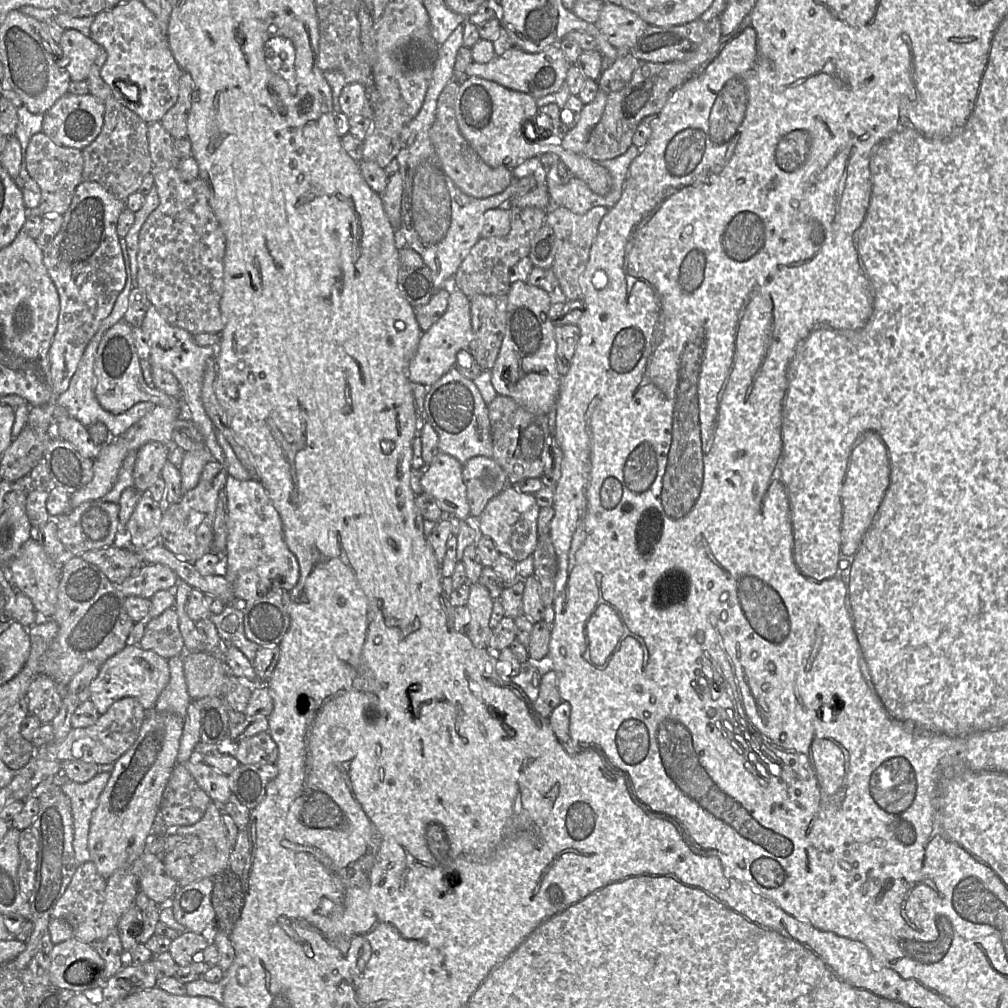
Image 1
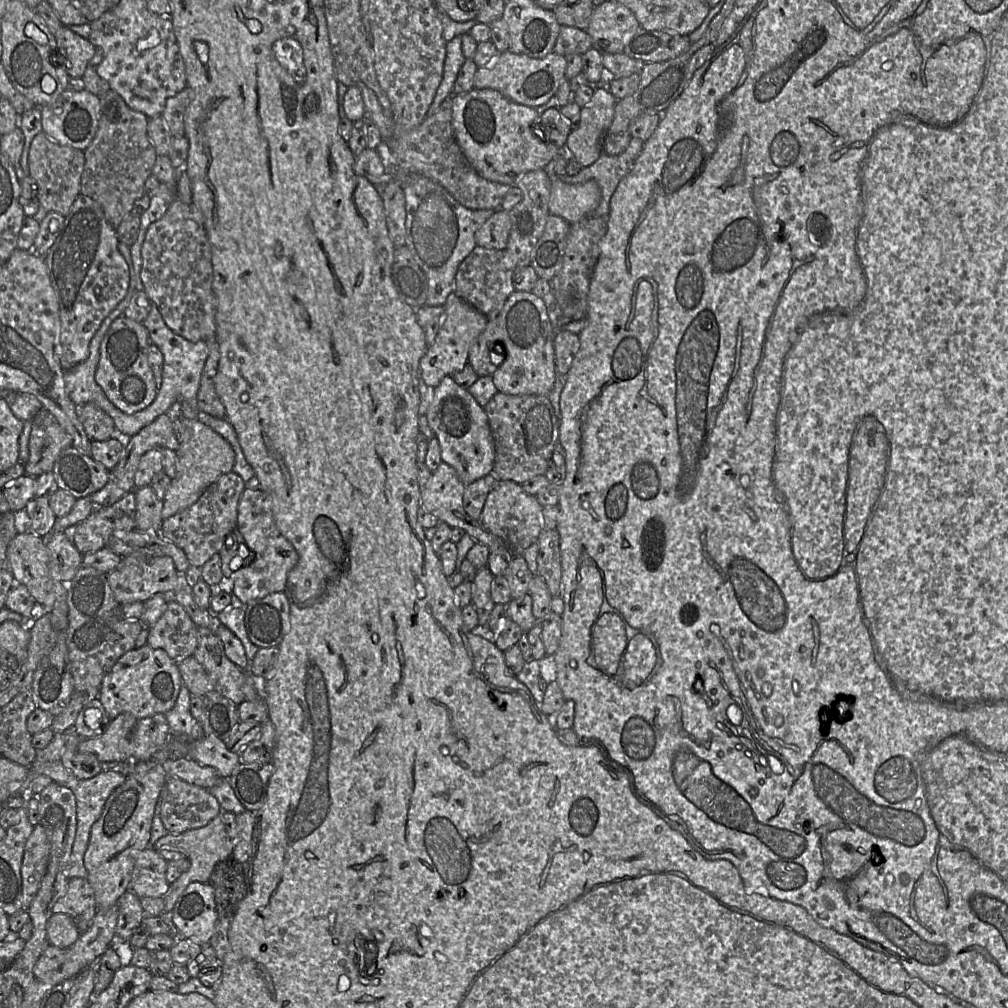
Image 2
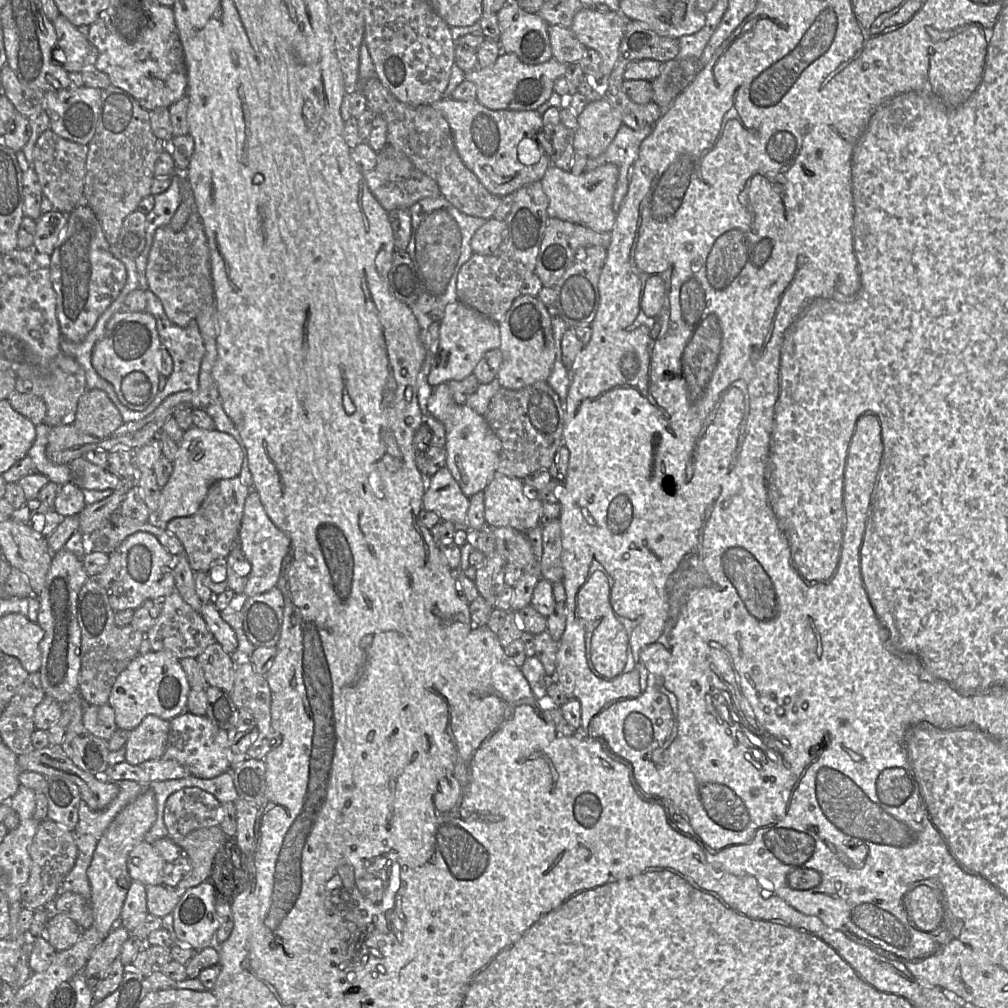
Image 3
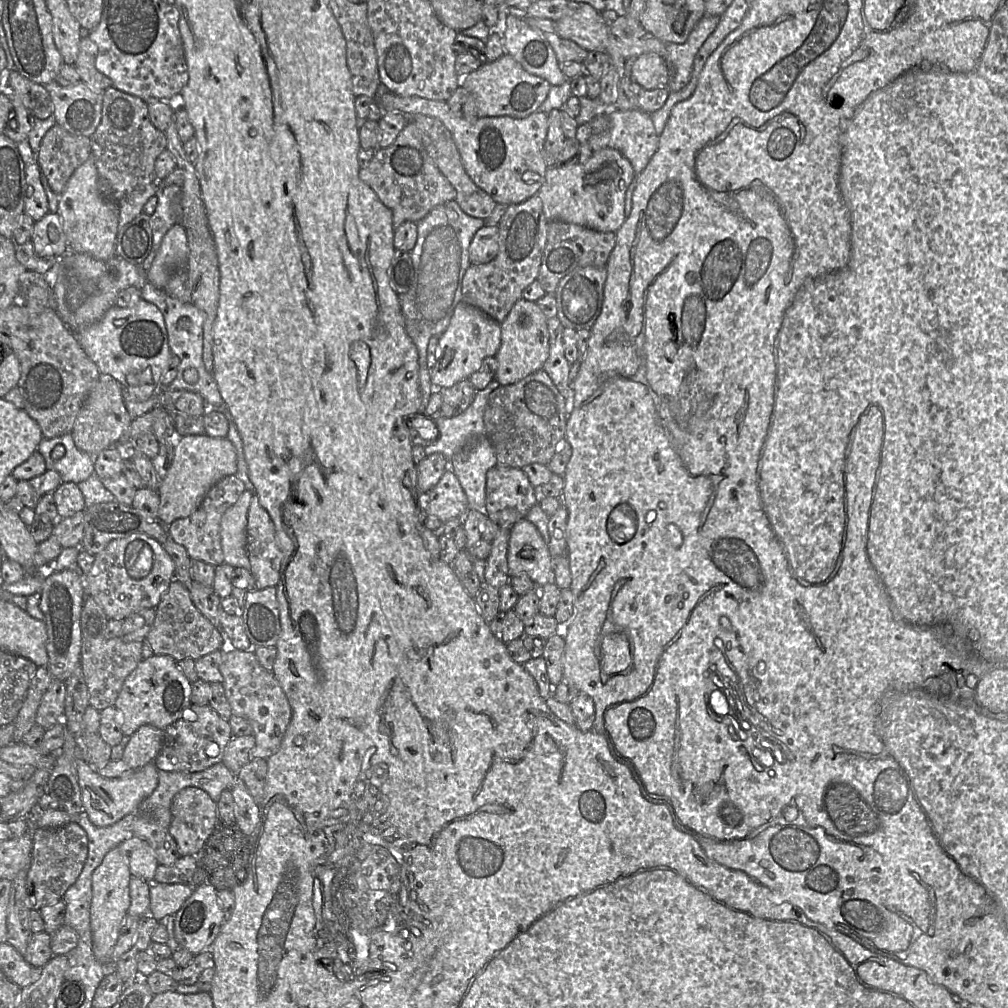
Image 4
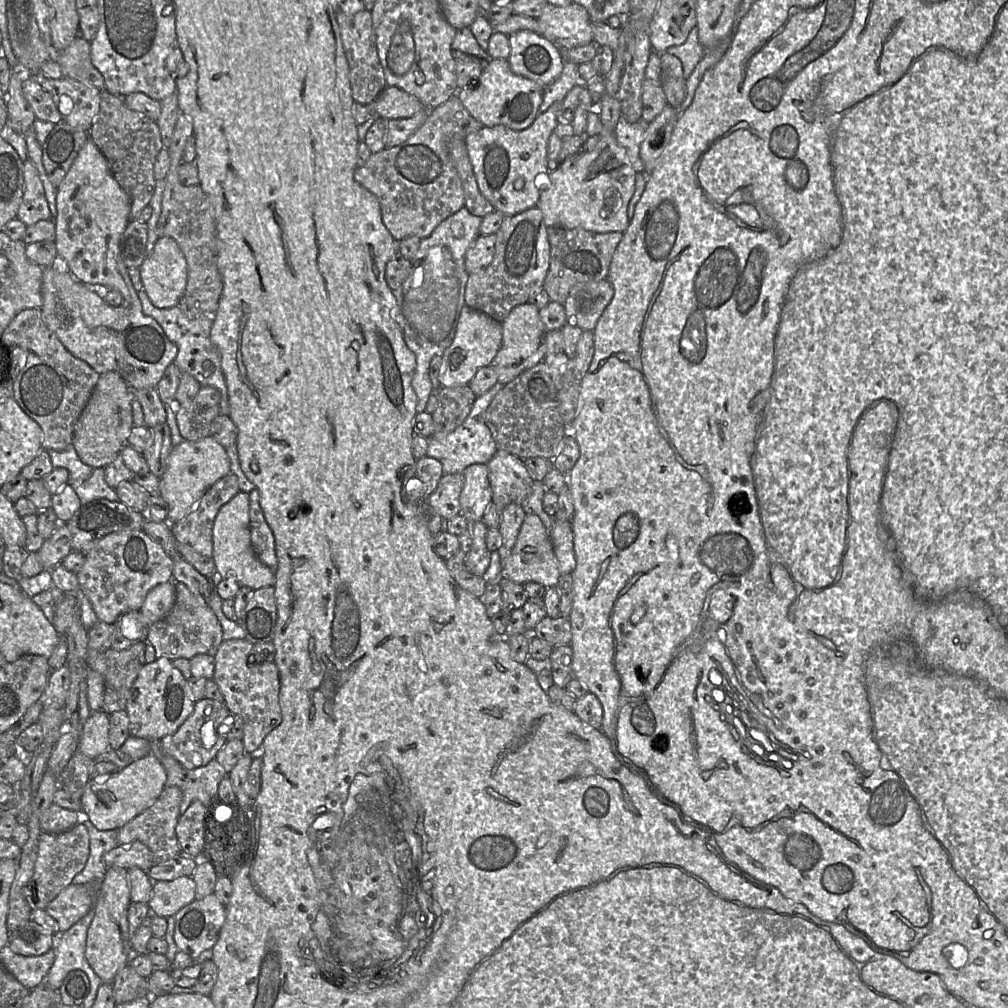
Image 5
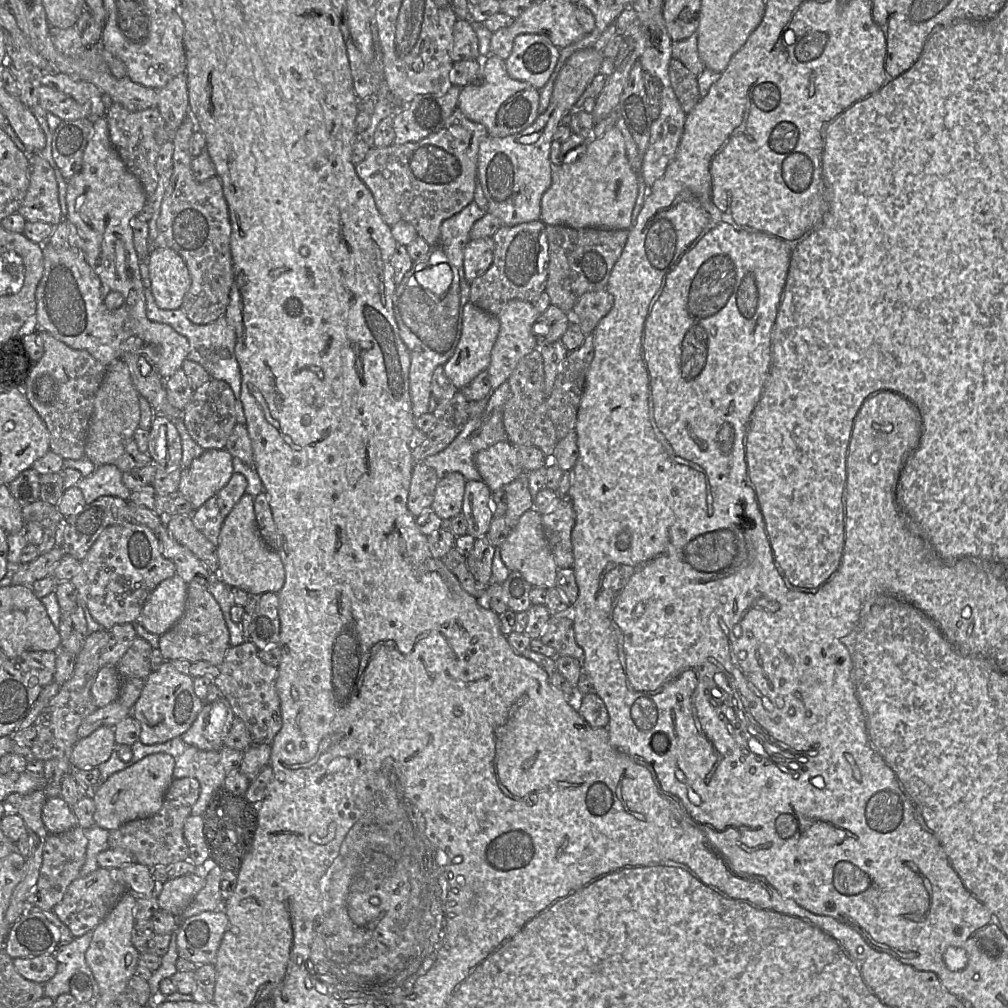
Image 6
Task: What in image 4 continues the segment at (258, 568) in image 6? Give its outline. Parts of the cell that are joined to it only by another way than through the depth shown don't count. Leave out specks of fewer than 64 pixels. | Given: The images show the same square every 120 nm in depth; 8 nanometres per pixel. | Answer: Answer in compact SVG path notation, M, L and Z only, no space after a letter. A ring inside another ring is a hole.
M244 490L239 499L223 514L220 522L224 563L250 570L246 550L247 514L254 491Z

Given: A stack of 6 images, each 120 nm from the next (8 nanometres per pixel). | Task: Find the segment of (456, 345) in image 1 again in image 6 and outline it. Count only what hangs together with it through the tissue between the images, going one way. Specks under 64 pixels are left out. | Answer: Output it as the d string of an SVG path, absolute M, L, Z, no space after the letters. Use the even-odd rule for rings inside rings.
M469 301L465 304L462 313L462 330L459 342L453 356L443 366L446 377L457 389L462 389L480 372L488 370L491 351L499 330L500 321L496 315L481 310Z

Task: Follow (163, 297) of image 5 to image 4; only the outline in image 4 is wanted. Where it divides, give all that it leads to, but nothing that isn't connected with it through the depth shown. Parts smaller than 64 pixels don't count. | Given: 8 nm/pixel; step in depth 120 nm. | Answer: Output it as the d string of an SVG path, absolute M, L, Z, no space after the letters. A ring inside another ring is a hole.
M175 223L165 234L152 262L146 272L146 280L157 289L164 287L171 273L186 266L189 257L188 239L183 225Z

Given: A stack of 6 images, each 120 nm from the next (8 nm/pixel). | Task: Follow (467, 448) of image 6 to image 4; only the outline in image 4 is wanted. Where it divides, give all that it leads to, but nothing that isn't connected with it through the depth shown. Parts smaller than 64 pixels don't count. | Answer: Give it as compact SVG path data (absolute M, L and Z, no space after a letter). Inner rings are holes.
M493 379L487 387L477 391L472 403L457 416L446 418L436 415L439 433L432 443L424 447L426 456L441 453L450 460L471 441L485 436L484 412L488 397L499 386L500 383Z

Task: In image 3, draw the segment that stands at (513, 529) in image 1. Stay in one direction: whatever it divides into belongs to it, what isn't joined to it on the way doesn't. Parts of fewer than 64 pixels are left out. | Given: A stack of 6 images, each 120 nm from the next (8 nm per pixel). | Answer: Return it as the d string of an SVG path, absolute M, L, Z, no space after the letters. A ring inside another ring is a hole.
M496 473L484 493L484 517L491 528L510 527L522 533L541 525L542 501L528 490L522 479Z

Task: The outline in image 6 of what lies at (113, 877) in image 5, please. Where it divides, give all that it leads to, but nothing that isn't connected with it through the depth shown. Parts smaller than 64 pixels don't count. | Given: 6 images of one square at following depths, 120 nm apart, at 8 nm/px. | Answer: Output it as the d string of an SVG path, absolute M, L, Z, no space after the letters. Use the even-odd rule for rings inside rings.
M128 891L119 900L109 915L93 930L91 943L86 951L86 963L99 986L99 996L113 1003L124 991L128 981L135 975L139 964L139 952L132 943L135 925L134 906L136 896Z

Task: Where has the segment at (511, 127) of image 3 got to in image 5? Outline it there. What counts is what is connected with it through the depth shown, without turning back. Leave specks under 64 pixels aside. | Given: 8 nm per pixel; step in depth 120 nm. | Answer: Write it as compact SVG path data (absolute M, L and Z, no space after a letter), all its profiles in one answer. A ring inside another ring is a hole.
M386 86L375 100L377 115L384 119L409 118L425 108L415 96L395 86ZM555 102L523 130L512 130L503 125L483 126L466 136L464 141L478 188L495 210L511 216L536 206L541 178L549 174L548 140L559 123L561 112L561 102Z

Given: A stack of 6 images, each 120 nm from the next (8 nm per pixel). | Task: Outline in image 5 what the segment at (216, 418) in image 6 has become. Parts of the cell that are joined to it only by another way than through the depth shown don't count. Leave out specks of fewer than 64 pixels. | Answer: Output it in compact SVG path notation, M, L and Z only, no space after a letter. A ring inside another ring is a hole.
M202 386L191 402L177 405L176 419L181 436L189 441L211 436L210 425L219 414L219 391L212 386Z

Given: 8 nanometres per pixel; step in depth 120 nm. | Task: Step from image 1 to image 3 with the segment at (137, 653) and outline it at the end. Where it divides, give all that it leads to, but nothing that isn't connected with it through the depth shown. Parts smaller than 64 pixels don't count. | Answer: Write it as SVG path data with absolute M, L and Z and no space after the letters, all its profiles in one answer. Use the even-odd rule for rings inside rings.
M150 651L137 655L119 674L109 696L108 704L115 712L119 729L132 731L147 715L170 721L187 711L191 687L179 659L170 651Z

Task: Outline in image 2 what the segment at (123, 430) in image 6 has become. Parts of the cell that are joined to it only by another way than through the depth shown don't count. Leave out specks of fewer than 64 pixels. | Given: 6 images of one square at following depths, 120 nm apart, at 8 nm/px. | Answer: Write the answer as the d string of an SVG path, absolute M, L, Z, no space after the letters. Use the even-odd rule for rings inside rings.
M94 403L78 407L77 415L91 441L106 441L116 434L113 419Z

